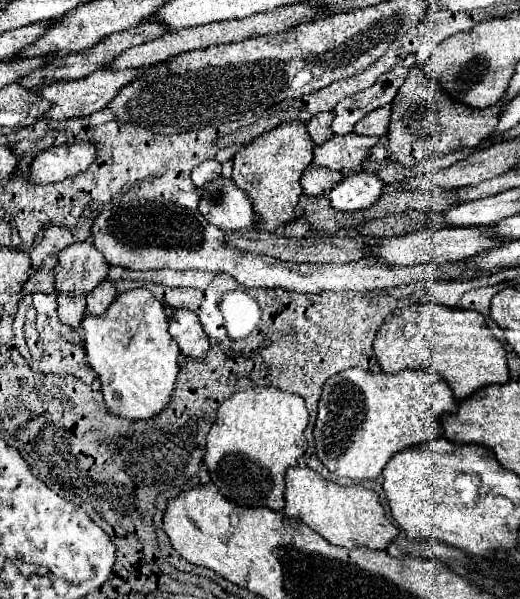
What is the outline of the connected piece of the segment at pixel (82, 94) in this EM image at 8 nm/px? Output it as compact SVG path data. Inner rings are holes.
M96 70L92 74L88 74L86 78L80 80L70 80L70 82L56 82L50 86L40 88L38 96L42 100L50 102L50 108L46 110L46 118L62 122L68 118L78 118L78 116L90 116L92 112L102 110L118 92L124 84L130 84L132 80L136 80L136 76L140 76L144 70L120 70L120 72L110 72L110 70Z

